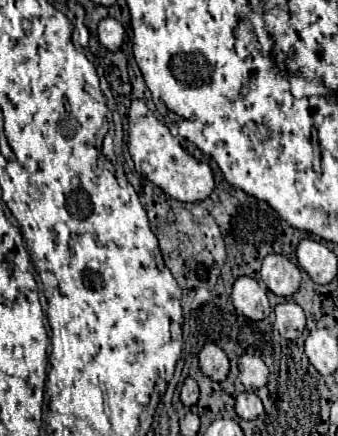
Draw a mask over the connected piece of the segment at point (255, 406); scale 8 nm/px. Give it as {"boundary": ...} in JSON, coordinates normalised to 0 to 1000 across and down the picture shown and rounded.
{"boundary":[[[737,894],[737,899],[713,899],[713,904],[701,908],[701,917],[695,917],[695,940],[701,940],[701,950],[707,950],[713,959],[749,963],[749,959],[760,959],[760,954],[778,945],[778,927],[772,927],[766,908],[760,908],[749,894]]]}

